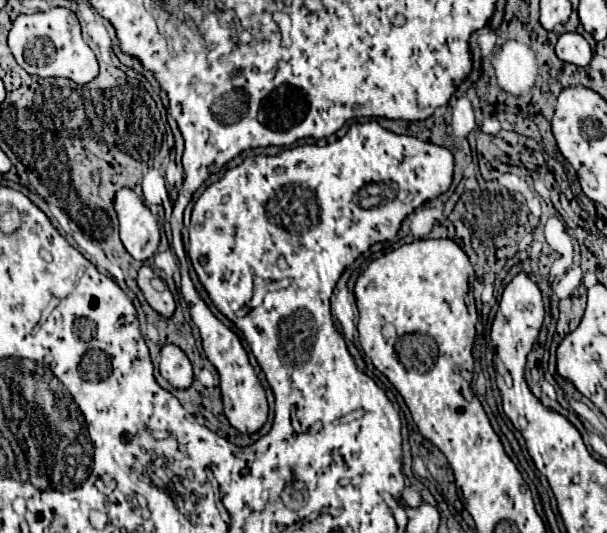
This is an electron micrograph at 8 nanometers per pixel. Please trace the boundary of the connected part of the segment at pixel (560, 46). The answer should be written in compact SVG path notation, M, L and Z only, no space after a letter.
M565 32L559 36L555 44L555 54L569 64L587 66L591 62L591 46L587 40L577 32Z

